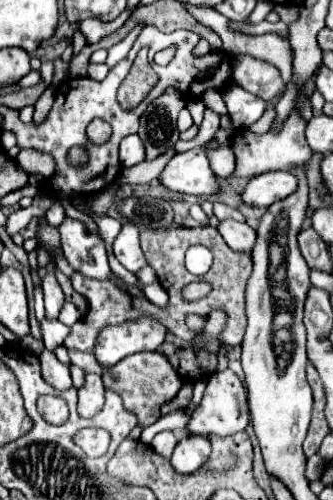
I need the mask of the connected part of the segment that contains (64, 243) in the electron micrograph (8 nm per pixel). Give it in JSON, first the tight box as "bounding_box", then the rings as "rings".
{"bounding_box":[58,217,113,281],"rings":[[[69,217],[64,219],[58,231],[64,257],[77,273],[99,281],[109,281],[113,271],[99,235],[89,232],[83,222]]]}

